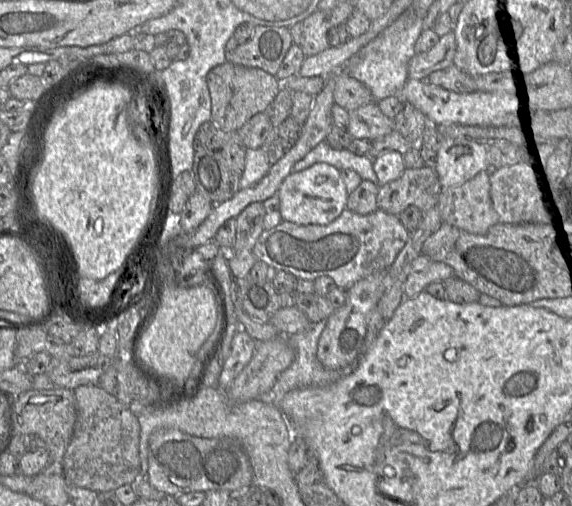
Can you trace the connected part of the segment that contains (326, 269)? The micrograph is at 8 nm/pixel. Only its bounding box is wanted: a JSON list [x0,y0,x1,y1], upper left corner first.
[252,209,410,290]

